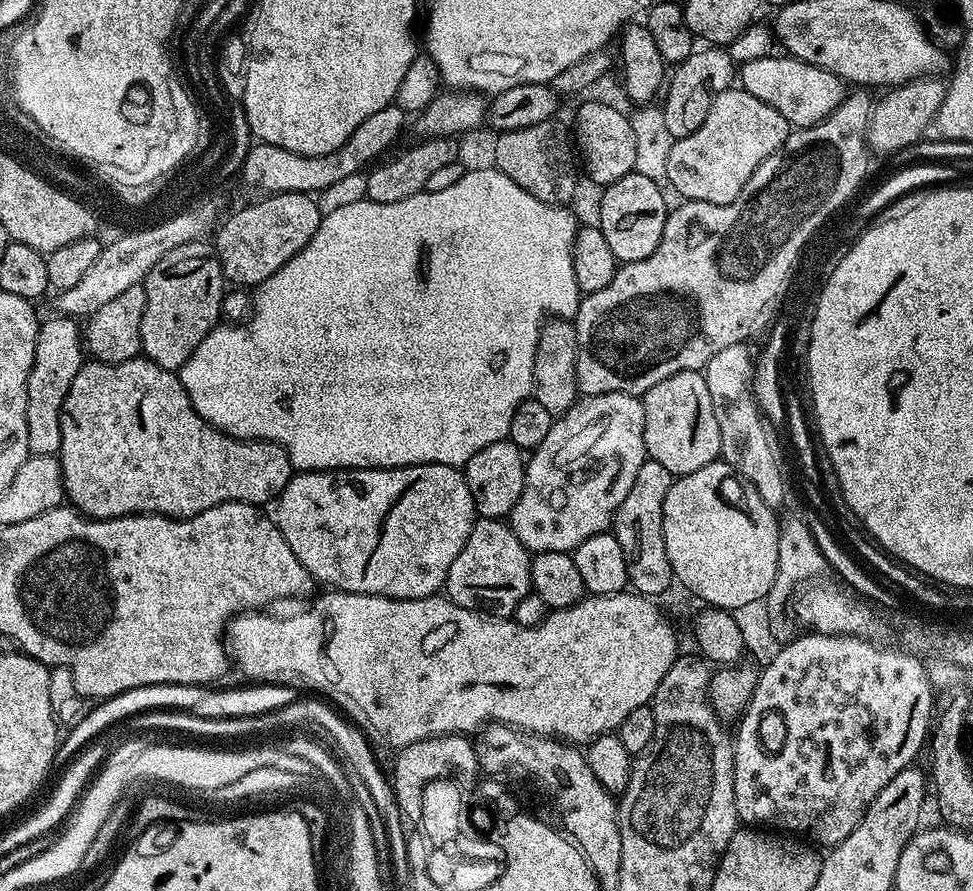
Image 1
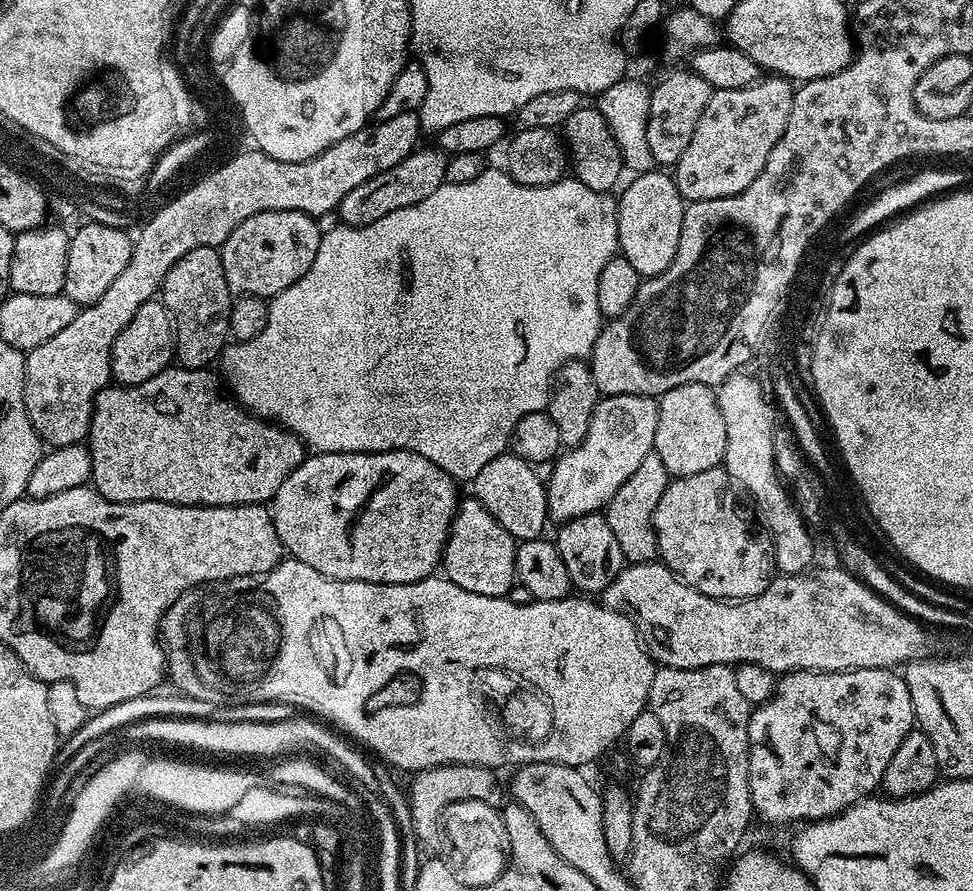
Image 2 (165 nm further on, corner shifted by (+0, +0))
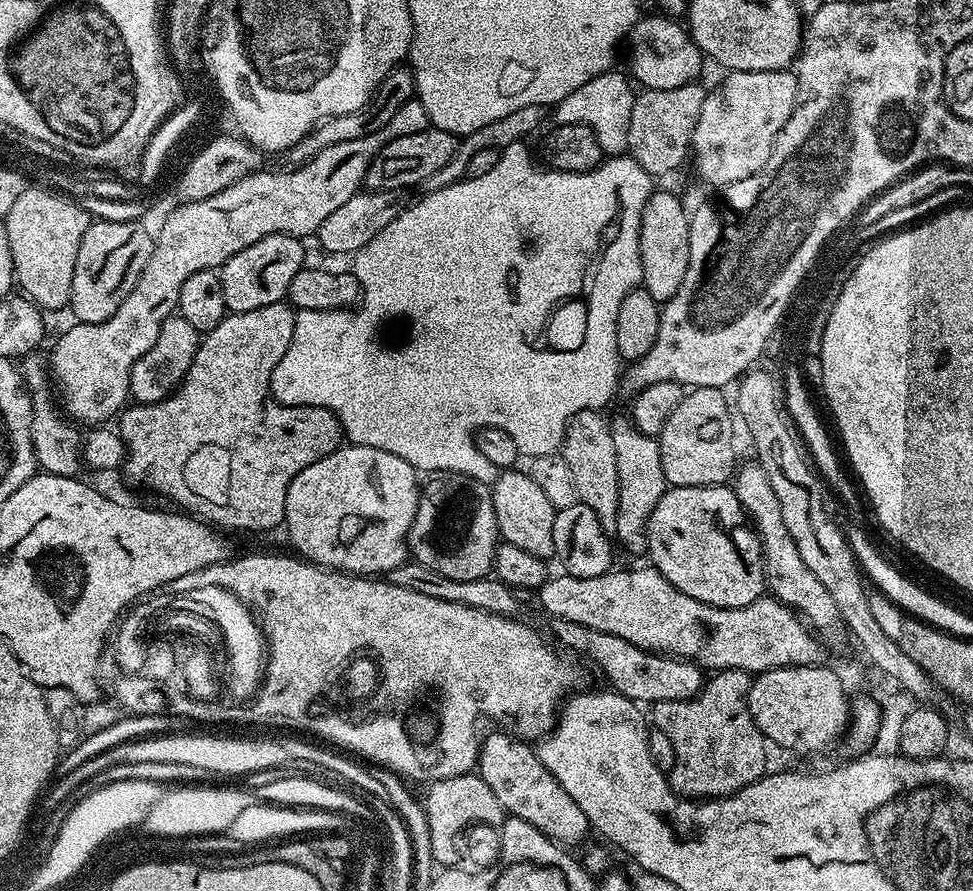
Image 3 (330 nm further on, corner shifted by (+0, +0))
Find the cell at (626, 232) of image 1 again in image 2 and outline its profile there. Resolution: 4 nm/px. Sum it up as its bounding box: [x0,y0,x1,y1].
[616,170,686,278]

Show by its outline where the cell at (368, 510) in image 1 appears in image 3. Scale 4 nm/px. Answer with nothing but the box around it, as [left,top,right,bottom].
[283,443,421,578]

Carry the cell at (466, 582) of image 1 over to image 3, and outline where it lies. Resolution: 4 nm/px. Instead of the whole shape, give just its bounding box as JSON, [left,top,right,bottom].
[408,472,498,580]

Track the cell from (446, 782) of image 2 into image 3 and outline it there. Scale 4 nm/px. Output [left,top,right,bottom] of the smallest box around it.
[422,774,506,865]

